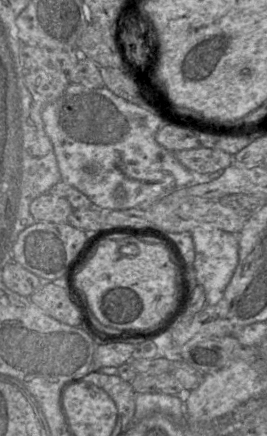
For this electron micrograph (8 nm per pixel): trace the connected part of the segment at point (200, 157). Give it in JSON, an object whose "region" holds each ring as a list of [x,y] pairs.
{"region":[[[197,147],[175,152],[178,161],[192,172],[212,173],[234,163],[234,155],[218,149]]]}

